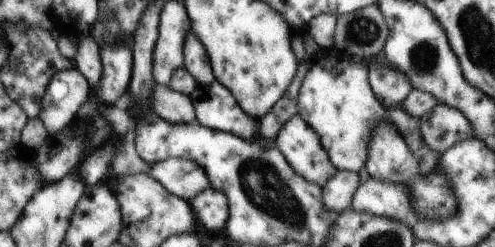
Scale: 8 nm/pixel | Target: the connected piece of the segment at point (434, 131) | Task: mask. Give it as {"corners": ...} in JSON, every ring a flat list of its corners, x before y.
{"corners":[[438,103,420,119,421,136,426,148,445,152,455,144,474,138,472,123,458,110]]}

